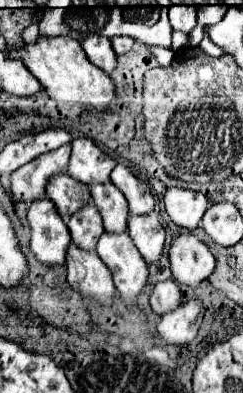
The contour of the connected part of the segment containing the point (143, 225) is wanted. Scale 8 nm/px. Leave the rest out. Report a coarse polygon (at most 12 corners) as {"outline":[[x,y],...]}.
{"outline":[[130,215],[126,231],[146,263],[160,259],[164,227]]}

